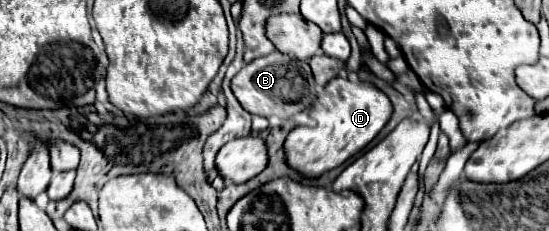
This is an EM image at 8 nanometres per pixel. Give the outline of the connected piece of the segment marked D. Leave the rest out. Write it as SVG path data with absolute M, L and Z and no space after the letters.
M336 76L326 86L316 84L315 91L317 100L312 120L308 122L308 126L296 126L288 134L284 144L288 164L306 176L320 176L322 172L340 166L342 162L364 150L386 126L394 110L390 98L382 90L362 80L350 82Z

